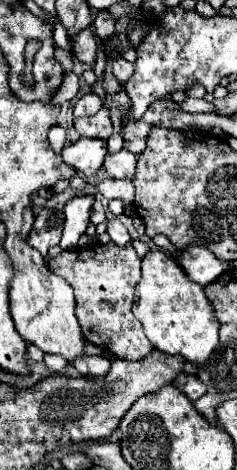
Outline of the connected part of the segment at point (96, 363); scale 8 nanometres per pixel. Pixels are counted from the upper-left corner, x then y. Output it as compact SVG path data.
M82 356L80 360L76 360L74 368L82 376L104 376L110 368L110 360L106 356Z

